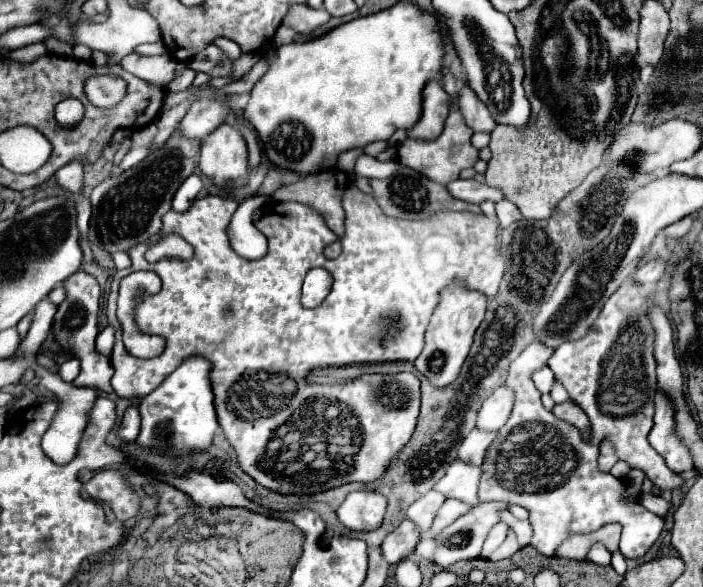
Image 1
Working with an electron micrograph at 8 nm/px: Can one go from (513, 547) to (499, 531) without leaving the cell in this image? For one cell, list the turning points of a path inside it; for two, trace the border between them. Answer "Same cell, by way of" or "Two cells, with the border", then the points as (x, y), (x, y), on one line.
Two cells, with the border (487, 560), (487, 558), (489, 558), (489, 556), (495, 550), (497, 550), (505, 541), (508, 535), (508, 531), (510, 529)

